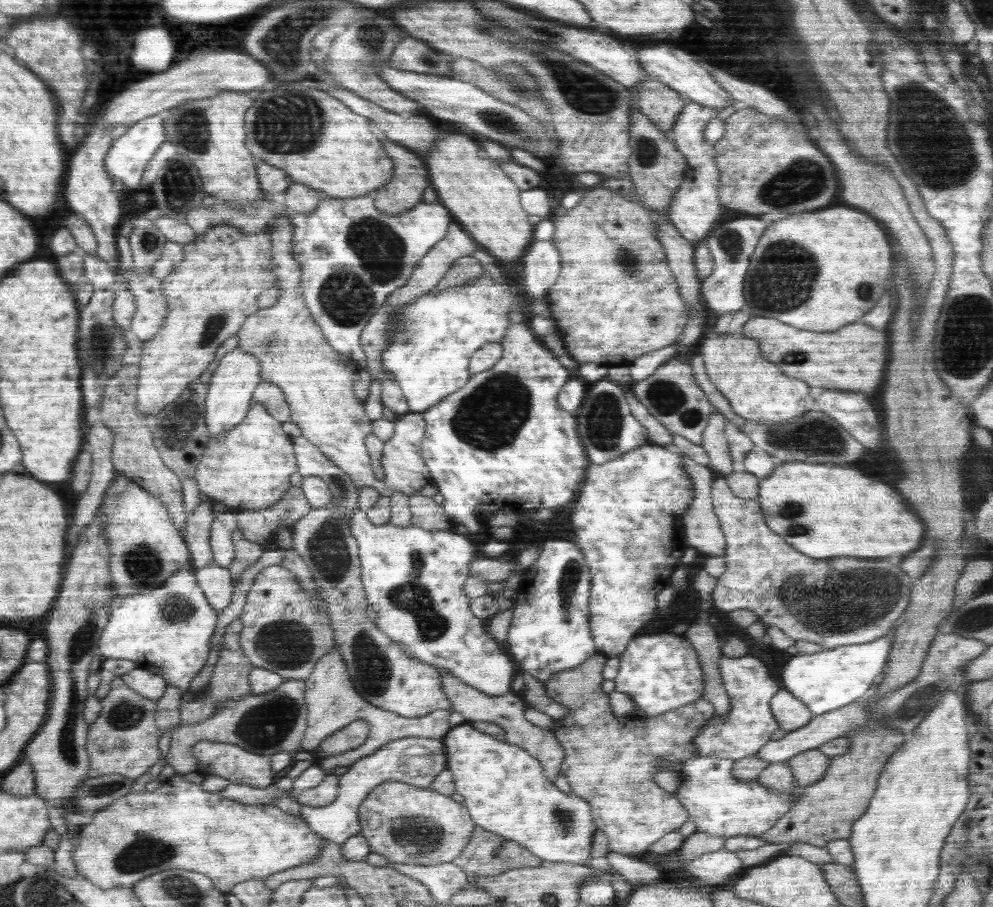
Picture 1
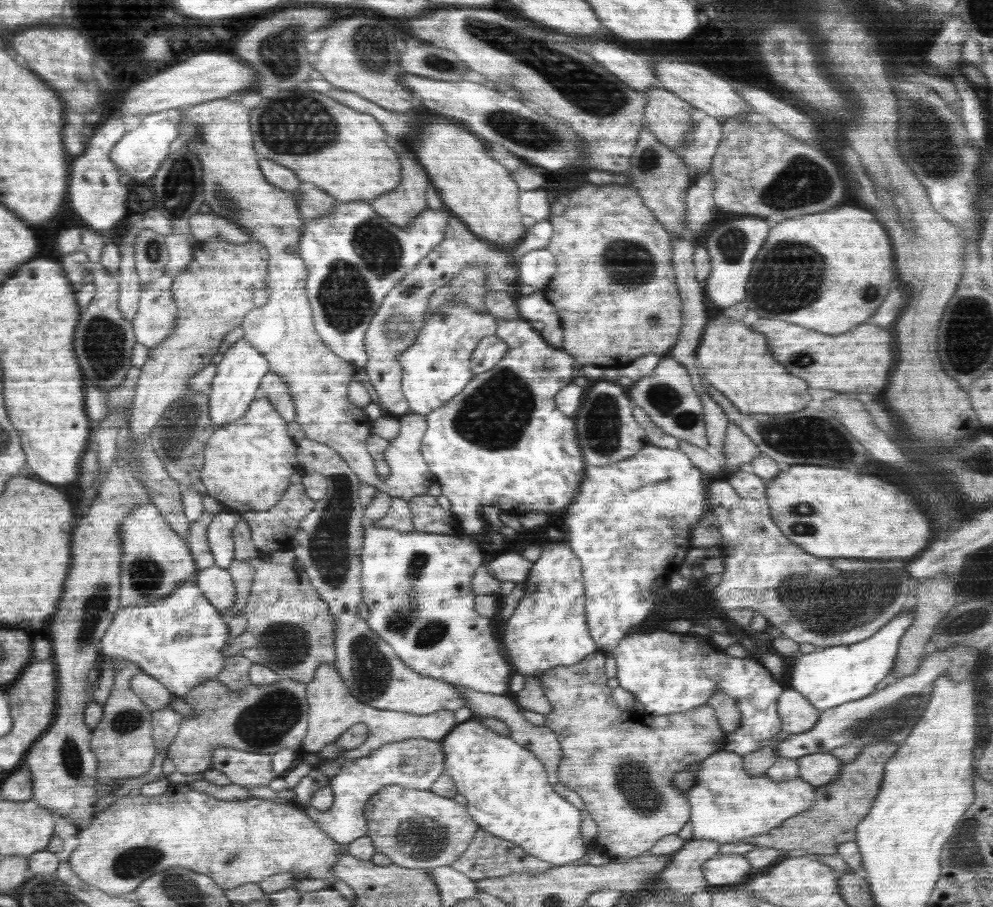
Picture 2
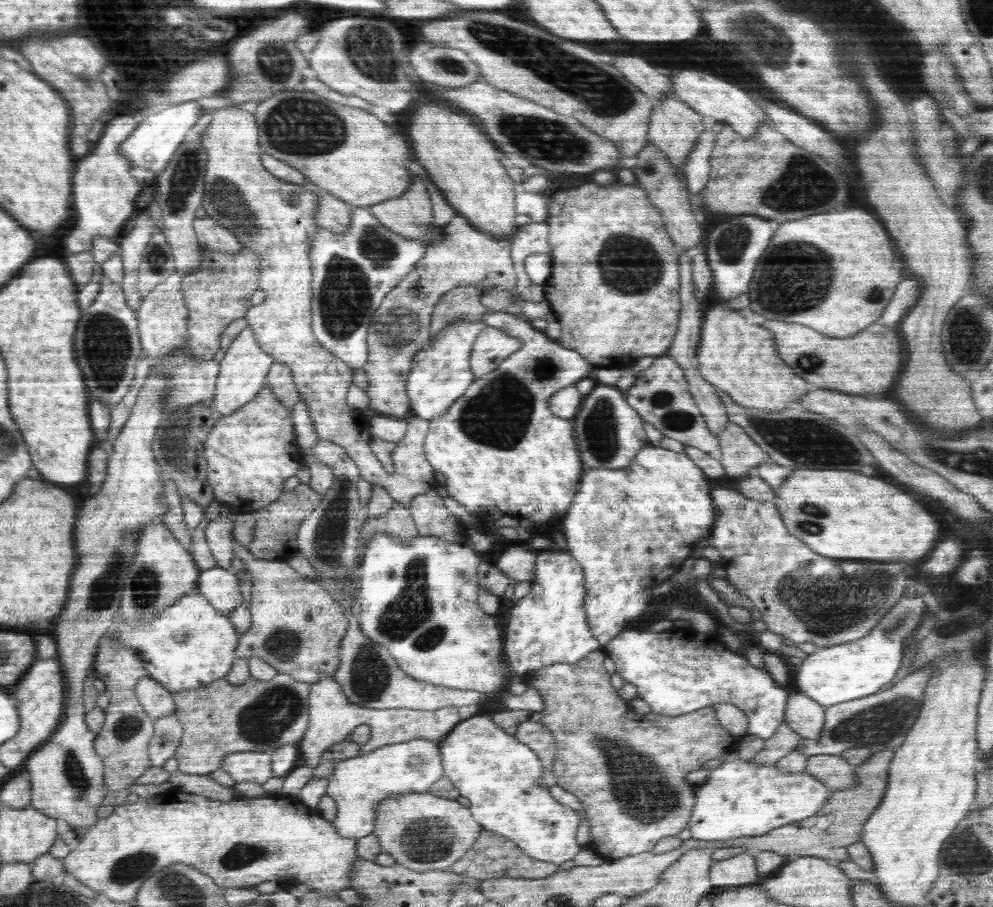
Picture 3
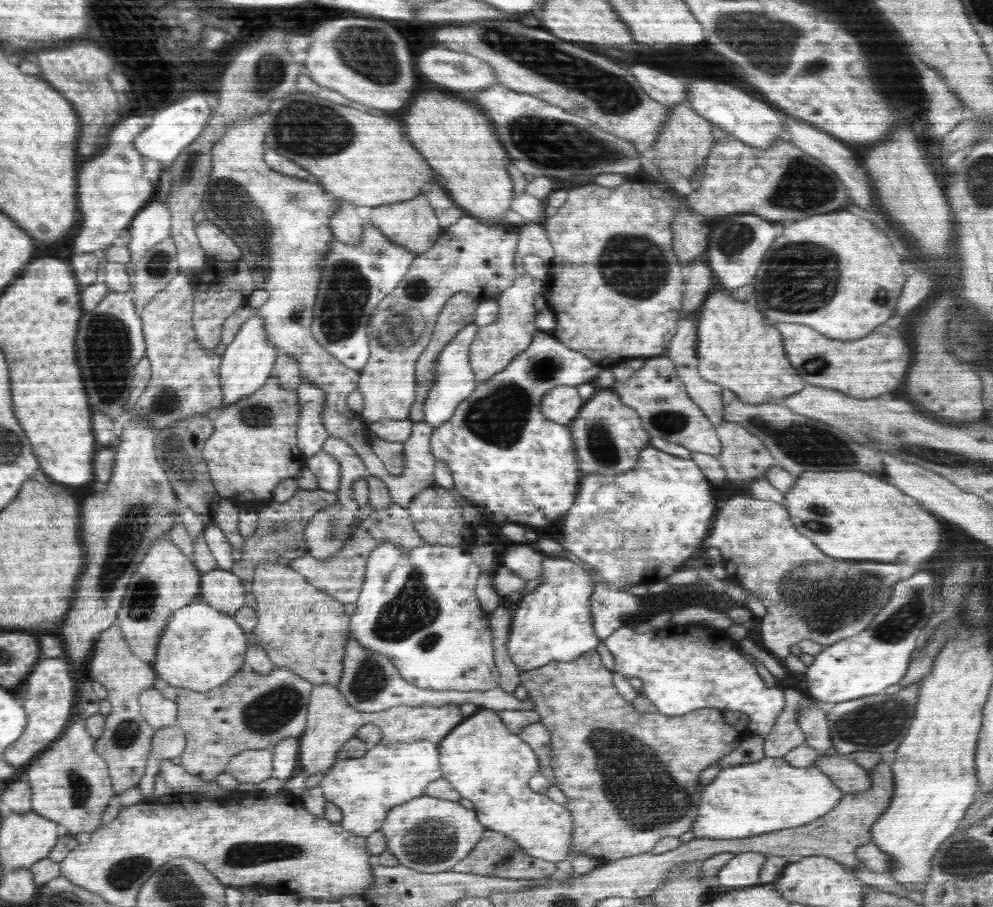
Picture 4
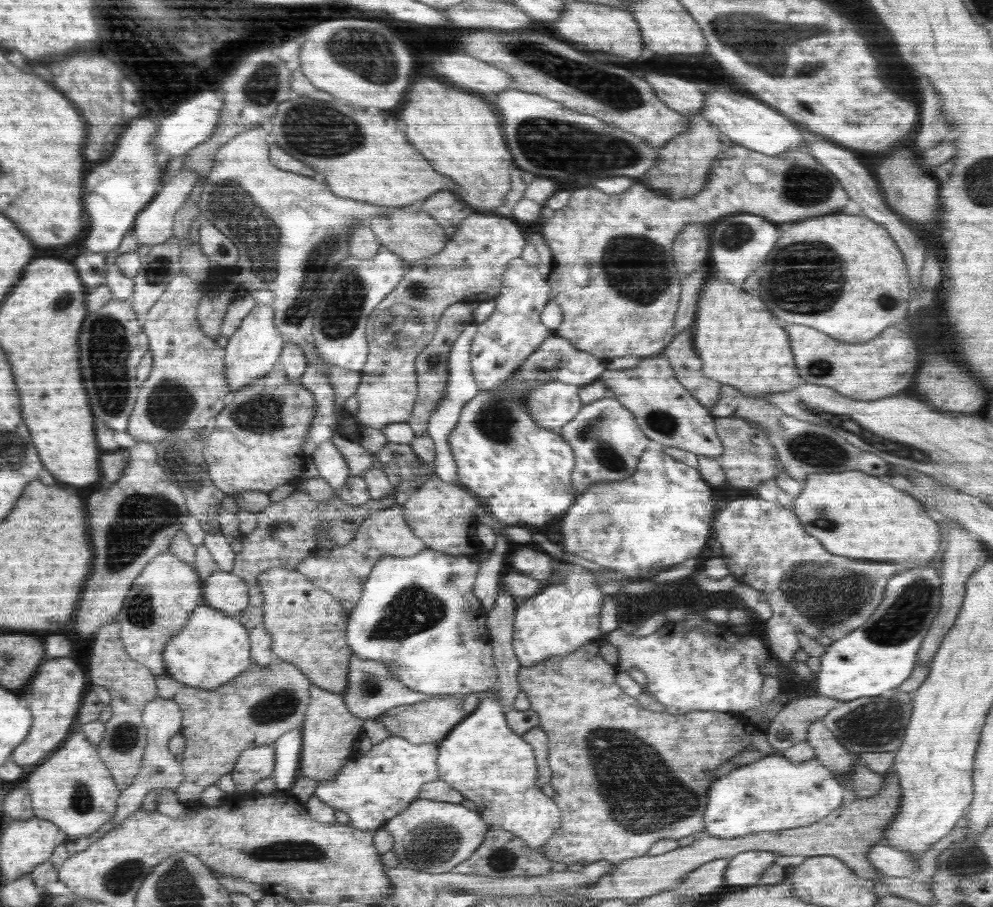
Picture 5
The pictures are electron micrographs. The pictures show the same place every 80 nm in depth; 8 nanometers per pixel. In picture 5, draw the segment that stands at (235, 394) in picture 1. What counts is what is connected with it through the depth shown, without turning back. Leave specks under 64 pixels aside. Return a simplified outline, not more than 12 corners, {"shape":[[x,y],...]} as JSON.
{"shape":[[256,305],[228,339],[230,396],[280,360],[275,308]]}

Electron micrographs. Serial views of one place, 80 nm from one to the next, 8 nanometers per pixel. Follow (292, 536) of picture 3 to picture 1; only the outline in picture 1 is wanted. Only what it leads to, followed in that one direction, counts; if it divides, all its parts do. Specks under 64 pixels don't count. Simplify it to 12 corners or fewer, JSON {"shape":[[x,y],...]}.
{"shape":[[294,485],[265,509],[236,514],[246,540],[276,542],[280,523],[292,528],[312,506]]}

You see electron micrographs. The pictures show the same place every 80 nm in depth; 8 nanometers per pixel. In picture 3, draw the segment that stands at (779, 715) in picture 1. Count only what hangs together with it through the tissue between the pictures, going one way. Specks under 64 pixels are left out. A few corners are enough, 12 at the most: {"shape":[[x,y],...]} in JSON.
{"shape":[[800,691],[789,695],[783,720],[816,742],[825,709]]}

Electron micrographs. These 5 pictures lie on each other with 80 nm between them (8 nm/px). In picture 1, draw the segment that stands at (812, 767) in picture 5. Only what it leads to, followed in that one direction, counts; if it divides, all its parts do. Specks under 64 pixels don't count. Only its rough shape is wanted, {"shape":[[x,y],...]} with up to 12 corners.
{"shape":[[687,758],[674,795],[697,831],[760,837],[803,787],[738,781],[731,758]]}

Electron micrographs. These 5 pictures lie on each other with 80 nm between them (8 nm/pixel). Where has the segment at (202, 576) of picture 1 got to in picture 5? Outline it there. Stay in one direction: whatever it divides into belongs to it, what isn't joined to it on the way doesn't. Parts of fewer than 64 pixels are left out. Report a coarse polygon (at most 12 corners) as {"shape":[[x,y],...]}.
{"shape":[[218,570],[203,584],[206,604],[238,616],[250,606],[246,581]]}

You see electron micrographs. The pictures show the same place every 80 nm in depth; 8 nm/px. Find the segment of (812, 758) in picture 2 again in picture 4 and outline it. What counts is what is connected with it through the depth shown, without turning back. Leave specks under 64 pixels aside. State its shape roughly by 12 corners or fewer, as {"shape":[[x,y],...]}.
{"shape":[[820,753],[814,765],[844,794],[864,792],[868,770]]}

